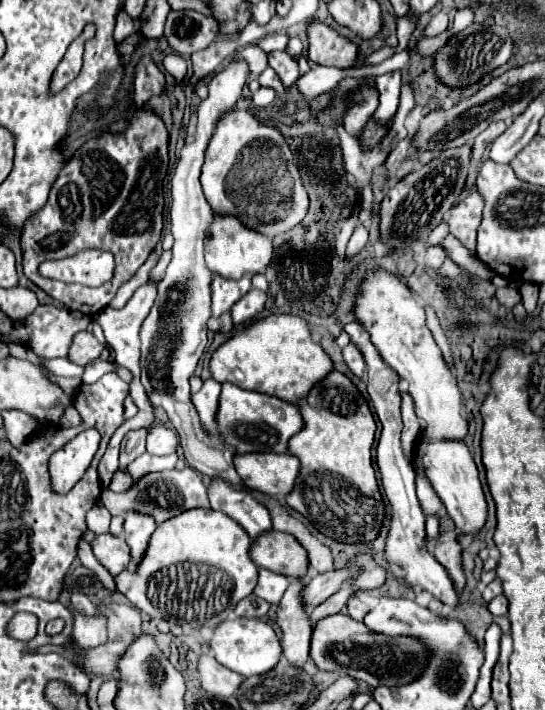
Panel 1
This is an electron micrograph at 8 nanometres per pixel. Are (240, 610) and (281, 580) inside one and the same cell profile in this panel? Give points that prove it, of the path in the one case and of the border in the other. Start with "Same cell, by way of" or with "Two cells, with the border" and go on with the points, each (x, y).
Two cells, with the border (253, 594), (257, 595), (257, 597), (260, 597), (261, 599), (265, 599), (267, 603), (270, 603), (271, 607)

